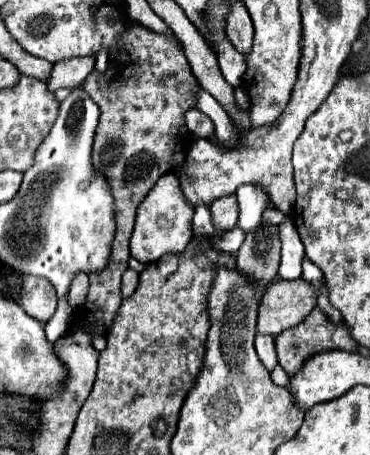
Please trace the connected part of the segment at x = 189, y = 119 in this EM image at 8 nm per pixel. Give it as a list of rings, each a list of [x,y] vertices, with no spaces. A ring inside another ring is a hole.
[[[195,108],[185,114],[185,122],[187,122],[187,128],[191,130],[191,134],[195,138],[211,138],[213,136],[215,126],[213,126],[211,118],[207,114],[195,110]]]

